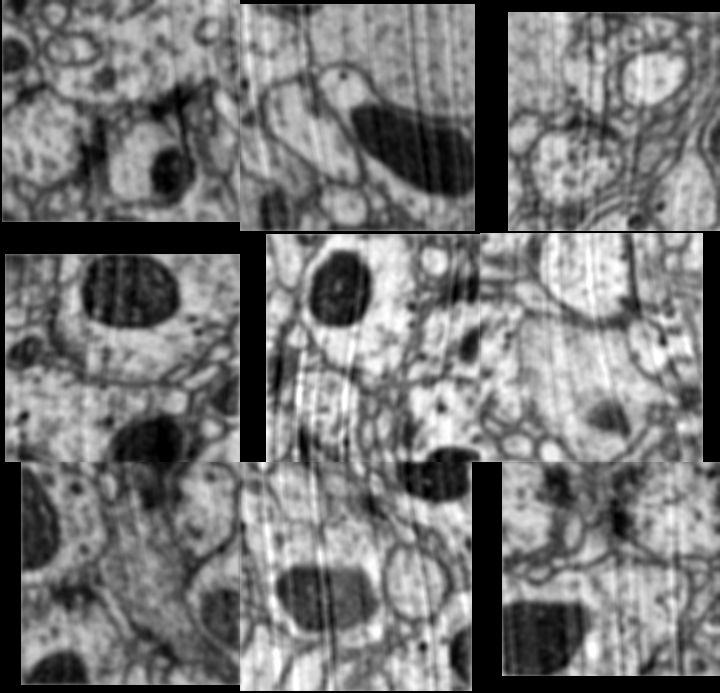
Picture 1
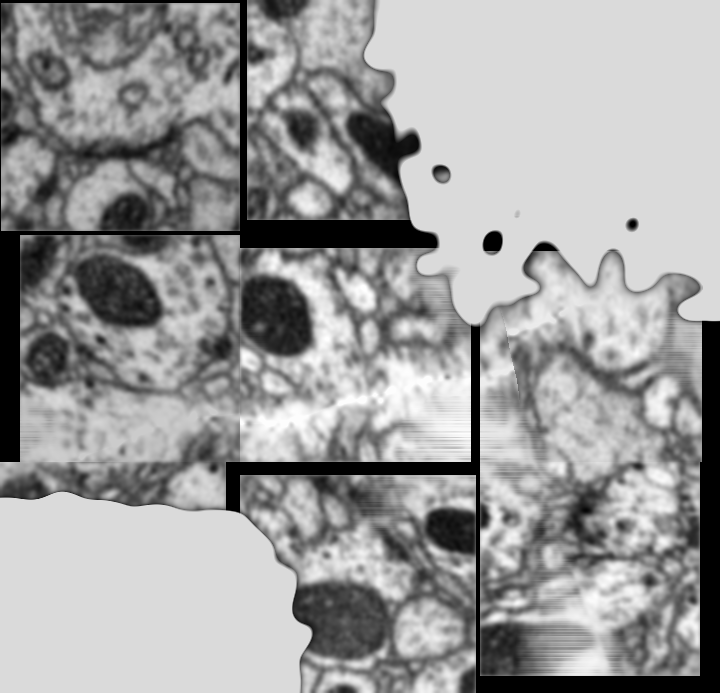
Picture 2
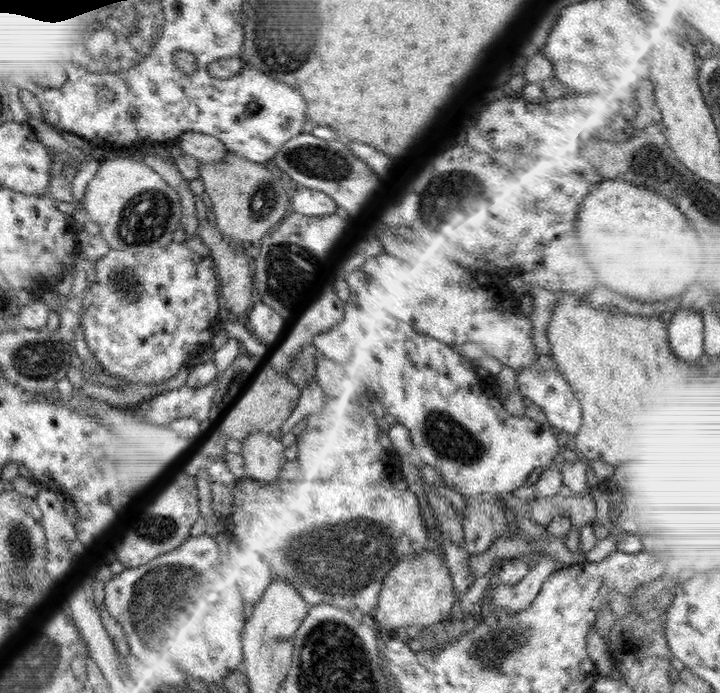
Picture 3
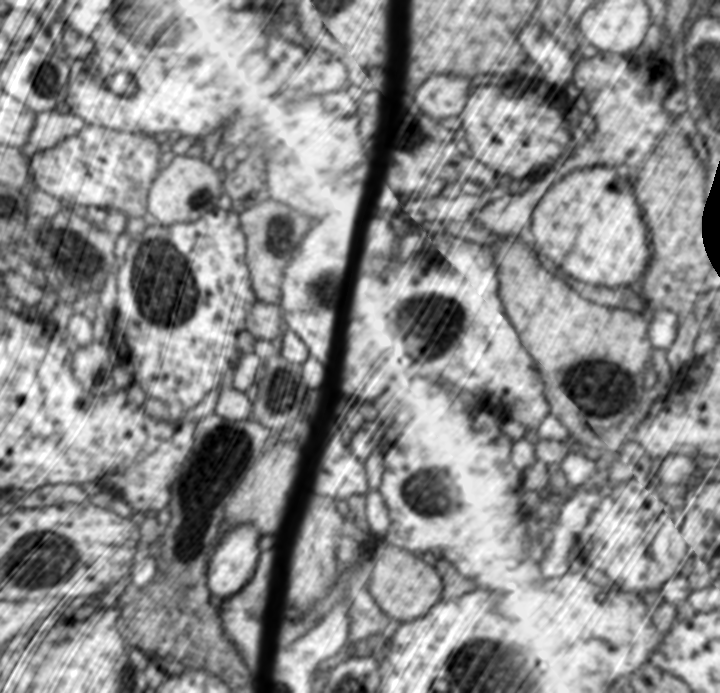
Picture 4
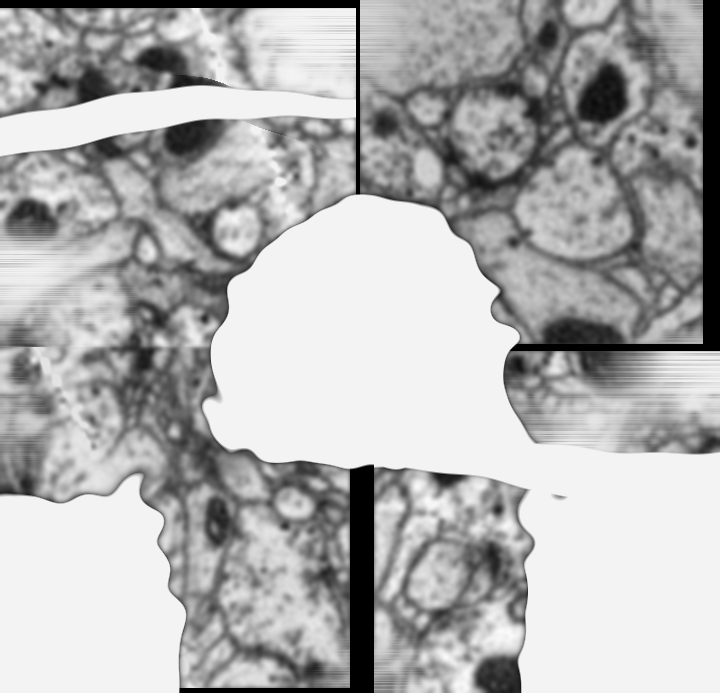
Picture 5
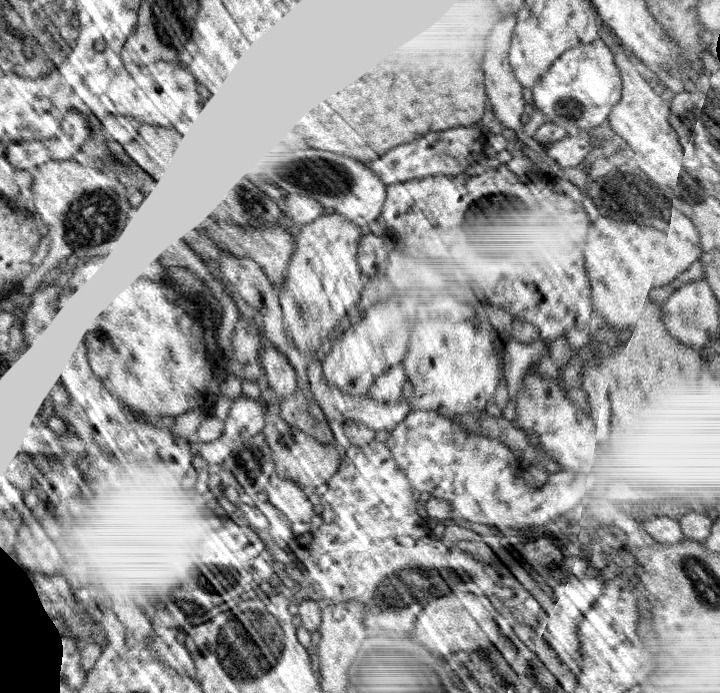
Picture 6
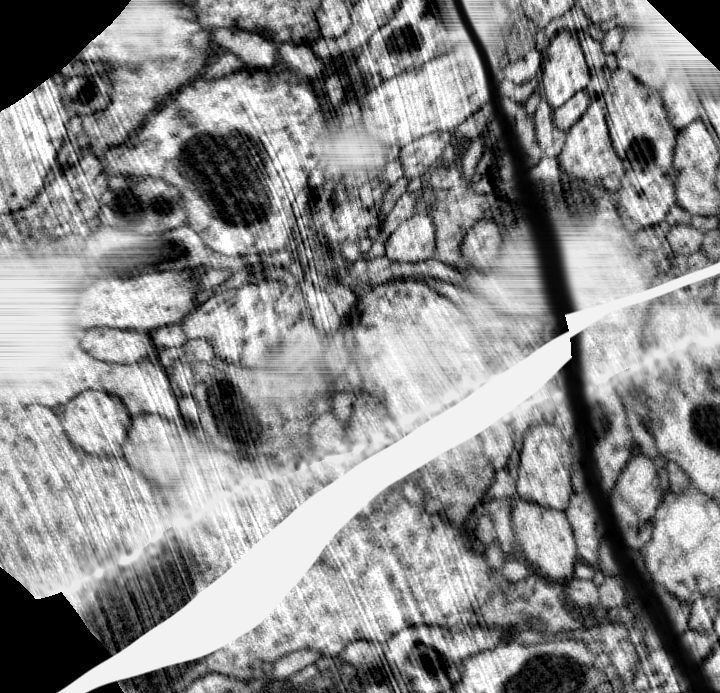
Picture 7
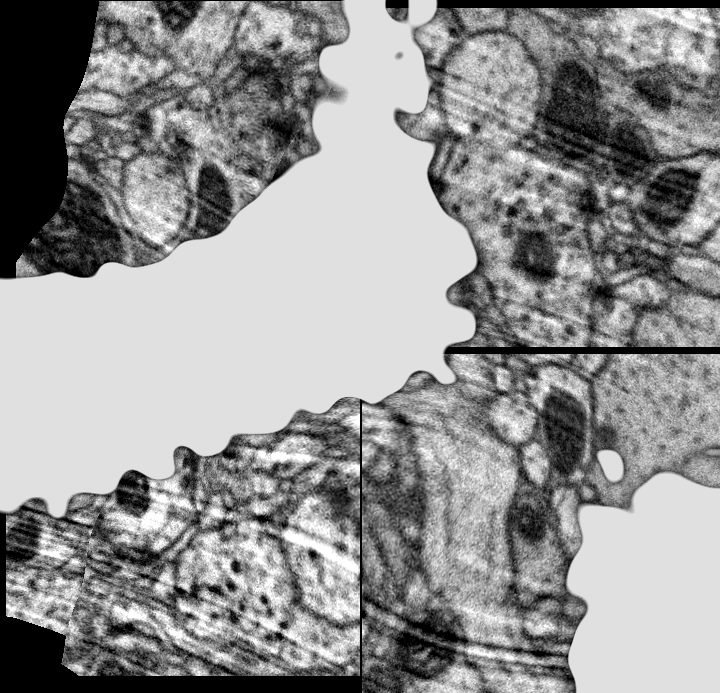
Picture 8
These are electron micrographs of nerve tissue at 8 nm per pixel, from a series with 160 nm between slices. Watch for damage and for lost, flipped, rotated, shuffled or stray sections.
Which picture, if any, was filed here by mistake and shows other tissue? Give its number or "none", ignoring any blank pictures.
7

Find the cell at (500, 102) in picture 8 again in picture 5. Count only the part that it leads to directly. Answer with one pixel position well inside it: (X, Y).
(572, 207)

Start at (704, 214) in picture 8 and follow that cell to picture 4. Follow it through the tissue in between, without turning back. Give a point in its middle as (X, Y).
(616, 25)

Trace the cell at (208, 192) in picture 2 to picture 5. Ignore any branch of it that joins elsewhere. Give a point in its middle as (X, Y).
(211, 513)

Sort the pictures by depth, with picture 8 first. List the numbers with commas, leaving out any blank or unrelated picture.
8, 6, 3, 2, 1, 4, 5

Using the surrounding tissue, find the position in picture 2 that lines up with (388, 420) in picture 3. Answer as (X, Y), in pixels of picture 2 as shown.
(401, 513)

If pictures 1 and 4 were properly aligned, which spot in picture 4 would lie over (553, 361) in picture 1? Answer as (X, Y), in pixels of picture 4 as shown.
(555, 336)

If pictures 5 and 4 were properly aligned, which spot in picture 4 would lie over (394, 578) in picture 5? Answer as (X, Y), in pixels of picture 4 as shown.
(364, 579)

